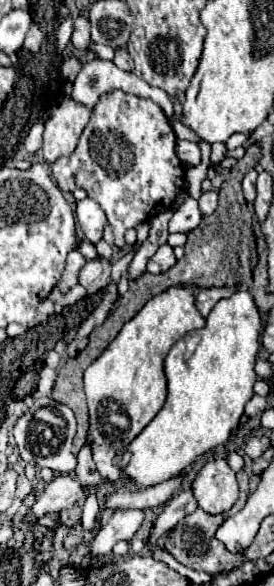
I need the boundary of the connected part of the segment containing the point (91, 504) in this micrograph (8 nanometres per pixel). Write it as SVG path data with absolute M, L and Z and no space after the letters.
M93 486L87 488L87 498L85 498L85 504L83 504L83 516L81 516L81 522L83 522L83 528L87 530L93 530L95 528L95 520L99 516L99 504L97 504L97 498L95 498L95 490Z

